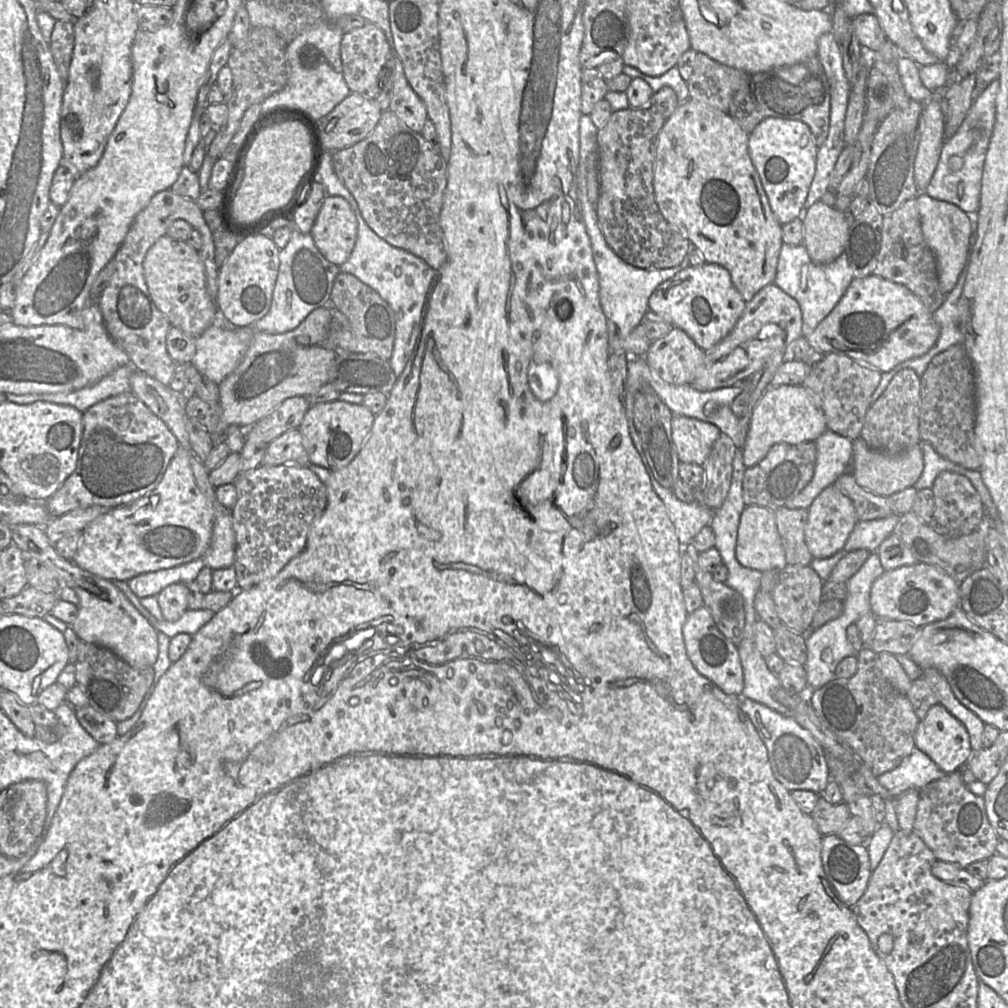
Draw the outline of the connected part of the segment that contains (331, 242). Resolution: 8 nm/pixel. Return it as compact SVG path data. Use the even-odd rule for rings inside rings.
M326 195L310 231L320 253L340 266L352 253L358 222L350 204L339 195Z

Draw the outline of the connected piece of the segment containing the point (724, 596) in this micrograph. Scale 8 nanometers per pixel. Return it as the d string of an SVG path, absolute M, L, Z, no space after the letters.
M693 540L687 546L683 546L683 552L689 554L692 559L695 583L701 591L703 605L709 609L719 631L732 643L738 645L745 626L742 595L725 583L715 581L711 573L699 567L699 552L693 545Z

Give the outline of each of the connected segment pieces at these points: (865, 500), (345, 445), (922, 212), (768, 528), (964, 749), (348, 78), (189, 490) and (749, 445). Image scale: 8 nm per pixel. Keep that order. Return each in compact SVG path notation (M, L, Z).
M851 471L843 473L833 485L850 498L858 521L881 519L895 514L887 497L876 495L859 486Z
M336 399L311 405L299 430L310 463L337 471L346 466L360 451L371 433L375 415L363 404Z
M919 192L915 198L923 237L936 258L939 286L947 294L967 266L970 248L975 240L973 217L970 218L958 206L934 199L924 192Z
M756 505L744 508L738 527L736 558L741 565L760 572L784 569L787 563L775 510Z
M939 703L932 706L925 718L920 720L915 733L915 747L946 774L960 772L974 753L965 726Z
M367 21L365 25L346 32L341 40L341 60L343 76L349 89L375 99L380 93L382 71L389 53L390 47L385 34L372 22Z
M178 445L161 481L135 501L107 510L81 532L73 562L107 580L125 580L172 568L203 557L211 542L214 511L199 489L190 465L191 452Z
M770 383L750 417L742 449L743 463L747 468L758 464L775 444L815 442L827 429L819 400L808 389L801 385L771 386Z

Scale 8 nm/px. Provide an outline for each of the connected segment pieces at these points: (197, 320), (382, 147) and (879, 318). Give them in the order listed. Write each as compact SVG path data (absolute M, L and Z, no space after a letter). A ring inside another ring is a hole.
M161 236L147 251L143 261L144 278L156 307L167 317L171 326L178 327L187 335L199 337L210 325L219 320L219 311L206 288L206 276L199 251L186 241Z
M382 111L374 130L363 140L334 151L332 161L336 175L356 200L365 222L379 237L421 258L434 270L445 264L447 252L440 213L447 186L447 161L432 149L421 133L410 129L392 111Z
M871 274L854 278L834 309L805 337L819 353L844 355L884 373L906 360L926 354L939 337L939 327L932 312L907 287Z

